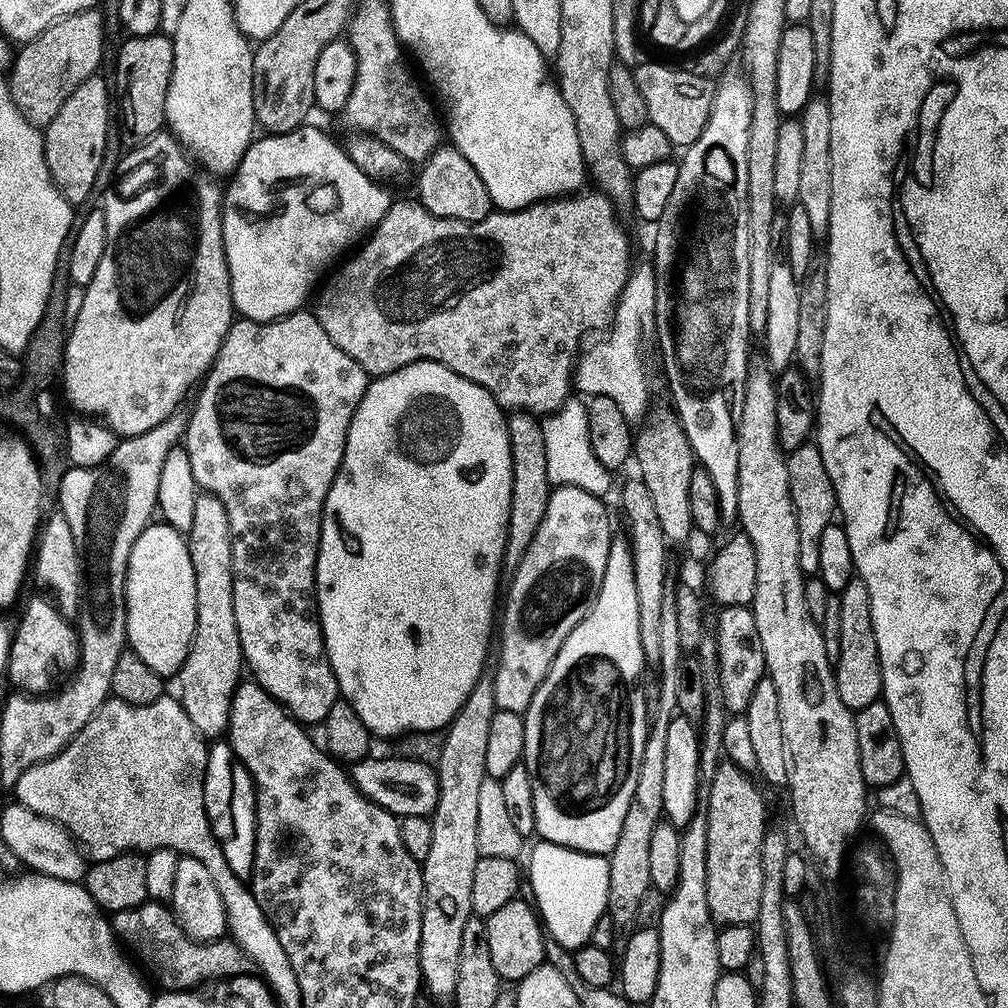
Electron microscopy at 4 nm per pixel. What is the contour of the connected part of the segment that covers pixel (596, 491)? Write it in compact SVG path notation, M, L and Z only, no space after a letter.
M565 400L557 412L551 413L543 421L546 438L546 474L549 485L578 486L590 494L604 498L612 488L613 473L606 466L602 466L598 458L594 458L594 449L590 447L588 410L585 401L580 400Z

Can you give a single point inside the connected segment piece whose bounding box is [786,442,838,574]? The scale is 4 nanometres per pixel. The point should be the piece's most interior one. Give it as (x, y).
(813, 496)

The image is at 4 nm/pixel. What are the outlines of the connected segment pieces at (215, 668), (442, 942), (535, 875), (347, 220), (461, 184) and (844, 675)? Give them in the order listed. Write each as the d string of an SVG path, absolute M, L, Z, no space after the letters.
M205 491L197 495L194 522L186 539L196 575L196 625L186 662L178 673L178 699L201 736L220 738L228 731L230 702L242 682L240 671L243 673L246 665L238 638L238 622L234 622L232 531L226 506L222 506L218 497Z
M481 675L474 690L470 690L466 702L456 711L452 723L447 725L443 733L445 734L444 745L440 748L440 761L435 761L434 764L438 778L438 802L430 817L432 829L428 832L428 853L422 856L424 899L420 901L422 914L420 974L423 987L432 996L446 996L446 998L454 996L455 983L458 979L462 930L465 929L466 920L474 915L470 893L474 882L474 866L481 857L478 850L478 789L486 778L486 741L490 734L490 718L494 718L497 710L492 676Z
M537 843L526 864L526 880L532 883L532 896L547 935L564 948L583 948L593 939L592 931L605 919L610 889L609 857L595 852L579 852L561 844Z
M299 126L289 129L288 132L261 135L261 140L260 137L253 139L252 143L248 145L248 149L244 151L244 157L241 158L240 165L236 167L235 172L231 173L229 180L232 181L229 182L228 188L226 184L222 192L220 221L222 222L224 253L226 254L226 262L230 270L232 306L245 320L256 320L258 323L264 324L267 320L278 320L282 316L290 315L291 312L301 311L301 309L307 305L304 303L307 302L308 295L310 295L310 300L314 289L321 283L325 273L327 273L357 241L367 237L369 233L371 233L372 229L380 223L380 219L387 214L388 208L394 202L394 196L391 196L391 194L384 189L387 187L385 187L381 181L372 180L364 174L362 170L358 170L358 166L354 166L354 162L350 162L348 153L344 151L339 143L335 144L322 129L308 127L309 126Z
M441 143L439 147L433 150L426 159L419 165L420 173L416 176L416 192L420 204L426 210L430 210L432 216L441 216L451 220L465 220L473 224L475 220L481 220L493 211L494 205L478 170L470 166L470 162L460 153L451 143Z
M854 578L838 593L840 600L840 649L834 652L834 671L838 694L853 713L861 712L870 702L881 699L884 691L878 658L878 642L874 638L870 618L870 598L866 586Z

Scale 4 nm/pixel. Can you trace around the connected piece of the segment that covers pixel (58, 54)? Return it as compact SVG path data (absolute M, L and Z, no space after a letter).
M95 7L86 8L54 21L42 34L27 41L24 48L15 53L10 65L12 76L7 77L8 89L14 106L38 129L47 128L48 124L62 110L62 102L78 90L86 78L101 71L100 59L104 56L104 16Z

